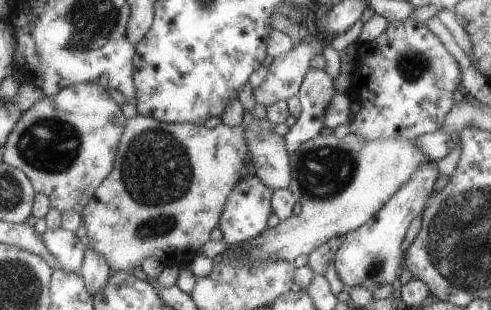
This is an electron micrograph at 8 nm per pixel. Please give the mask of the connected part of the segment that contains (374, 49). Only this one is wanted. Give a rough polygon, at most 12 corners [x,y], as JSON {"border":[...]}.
{"border":[[410,18],[359,43],[350,71],[366,140],[435,132],[460,66]]}

